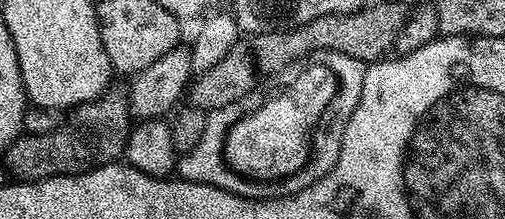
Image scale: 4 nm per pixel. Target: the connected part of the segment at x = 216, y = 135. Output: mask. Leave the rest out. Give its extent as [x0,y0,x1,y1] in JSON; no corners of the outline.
[175,51,366,199]

